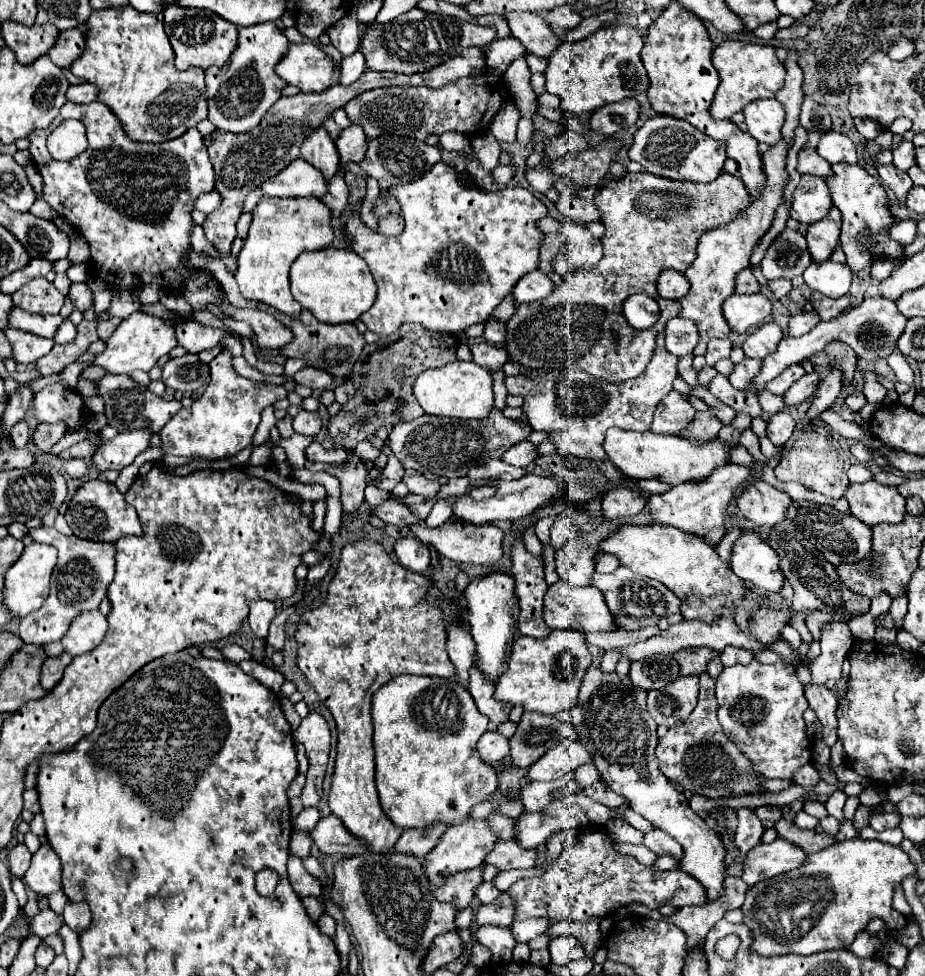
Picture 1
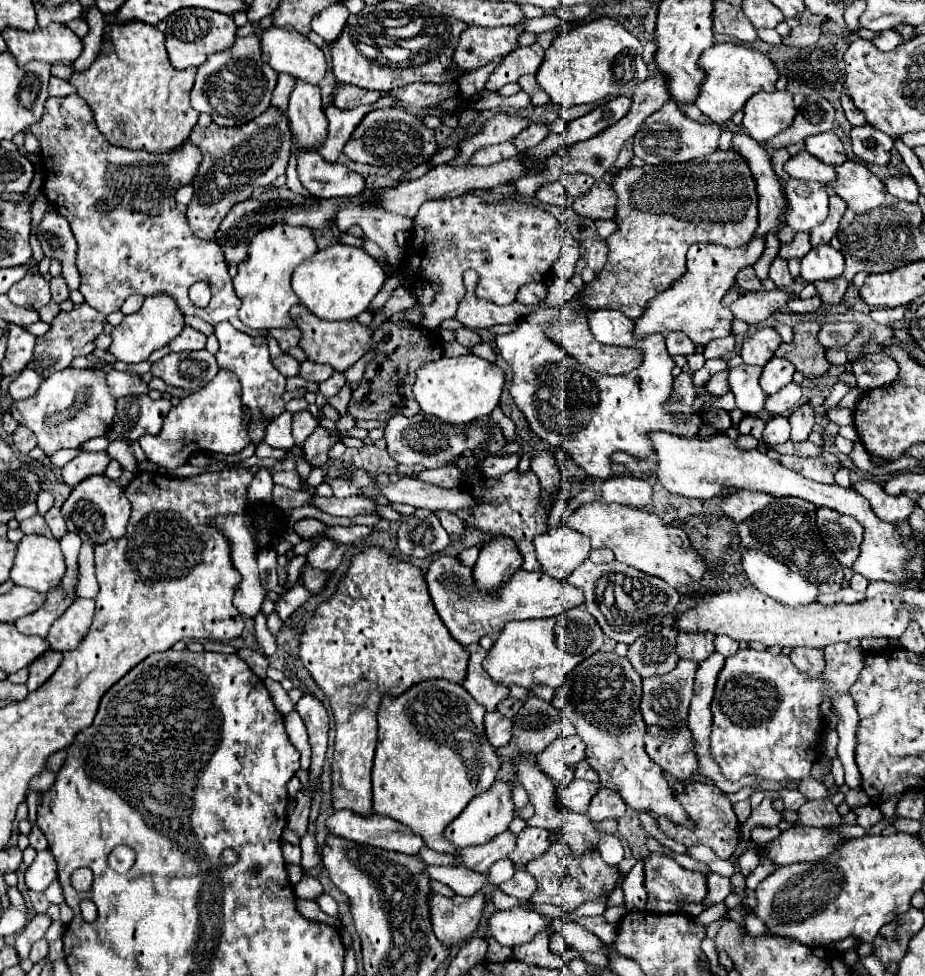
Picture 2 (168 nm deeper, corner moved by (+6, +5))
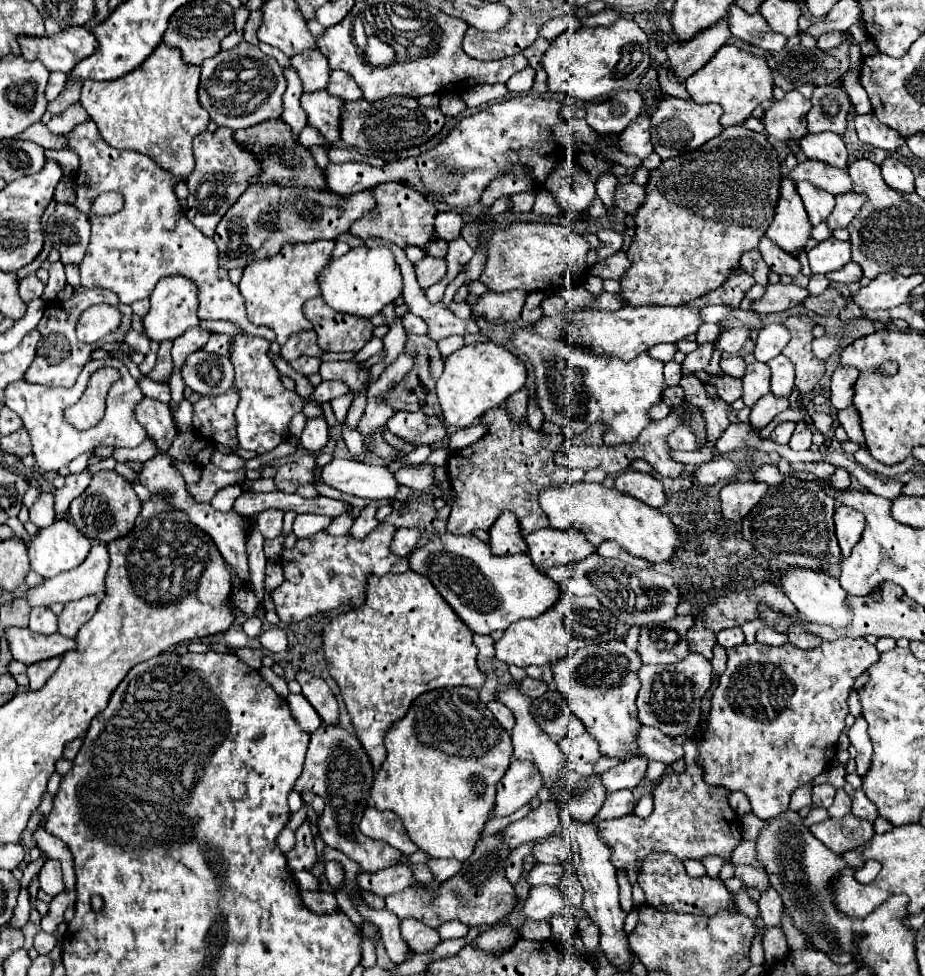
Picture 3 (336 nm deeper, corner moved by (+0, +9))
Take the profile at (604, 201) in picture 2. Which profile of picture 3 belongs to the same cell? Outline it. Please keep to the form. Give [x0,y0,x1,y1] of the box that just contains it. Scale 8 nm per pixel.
[616,183,646,215]

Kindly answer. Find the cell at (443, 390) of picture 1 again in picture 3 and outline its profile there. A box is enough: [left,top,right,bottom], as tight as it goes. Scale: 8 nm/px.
[436,341,526,429]

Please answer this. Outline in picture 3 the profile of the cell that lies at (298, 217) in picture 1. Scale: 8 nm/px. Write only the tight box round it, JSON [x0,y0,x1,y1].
[240,239,334,345]

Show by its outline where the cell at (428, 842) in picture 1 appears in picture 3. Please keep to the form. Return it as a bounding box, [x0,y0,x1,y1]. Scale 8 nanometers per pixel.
[360,807,418,857]

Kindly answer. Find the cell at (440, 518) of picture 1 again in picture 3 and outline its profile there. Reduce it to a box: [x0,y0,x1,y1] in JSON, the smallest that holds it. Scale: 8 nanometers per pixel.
[390,527,420,557]

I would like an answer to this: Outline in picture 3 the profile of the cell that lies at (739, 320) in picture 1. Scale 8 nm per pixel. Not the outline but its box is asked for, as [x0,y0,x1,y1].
[752,283,810,313]

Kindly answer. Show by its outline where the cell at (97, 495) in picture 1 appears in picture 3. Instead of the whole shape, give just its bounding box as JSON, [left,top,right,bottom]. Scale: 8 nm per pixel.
[70,471,140,543]

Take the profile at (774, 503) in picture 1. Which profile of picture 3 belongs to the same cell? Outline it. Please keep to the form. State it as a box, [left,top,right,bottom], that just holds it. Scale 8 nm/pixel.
[720,481,768,521]

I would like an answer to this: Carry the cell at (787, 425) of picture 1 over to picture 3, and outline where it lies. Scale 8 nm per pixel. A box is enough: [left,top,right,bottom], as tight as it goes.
[770,421,796,445]

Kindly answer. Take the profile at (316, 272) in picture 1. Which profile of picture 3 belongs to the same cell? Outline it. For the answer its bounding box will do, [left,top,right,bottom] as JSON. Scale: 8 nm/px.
[320,245,404,319]

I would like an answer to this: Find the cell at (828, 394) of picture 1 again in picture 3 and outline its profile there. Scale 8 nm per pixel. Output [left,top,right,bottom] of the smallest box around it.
[788,421,812,451]

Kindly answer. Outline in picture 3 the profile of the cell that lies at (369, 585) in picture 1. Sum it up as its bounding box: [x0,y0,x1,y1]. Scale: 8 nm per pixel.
[324,571,486,769]

